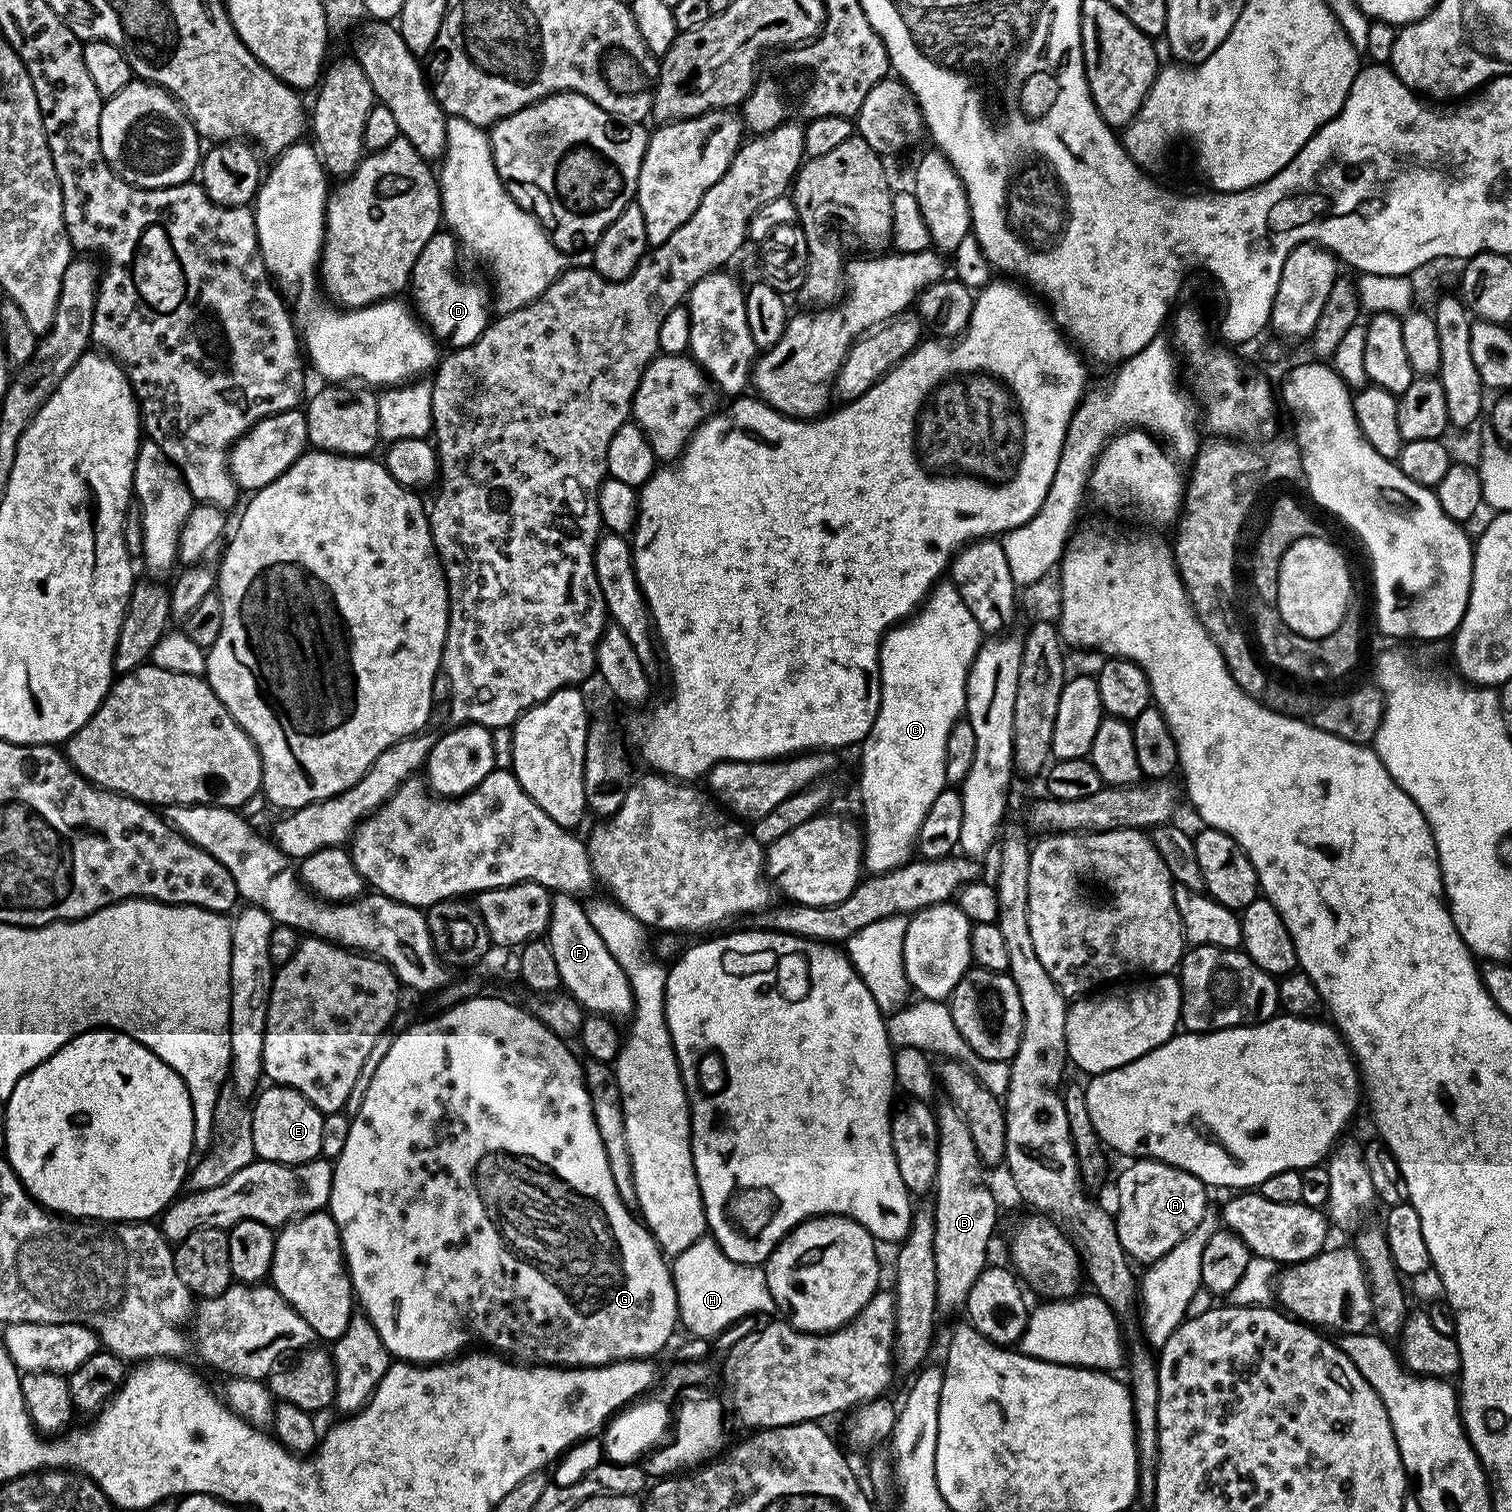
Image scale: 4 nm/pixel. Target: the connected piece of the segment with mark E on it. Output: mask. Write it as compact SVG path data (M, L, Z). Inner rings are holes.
M268 1086L262 1092L255 1097L256 1105L250 1108L256 1156L279 1164L301 1164L317 1159L324 1148L325 1113L318 1111L305 1096L298 1094L298 1090L293 1088Z

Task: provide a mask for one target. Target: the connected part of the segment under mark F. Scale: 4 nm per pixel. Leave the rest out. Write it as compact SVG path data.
M555 893L552 898L546 939L553 951L554 962L557 963L561 985L585 1011L595 1015L609 1015L616 1020L627 1019L635 1011L628 975L594 930L584 912L584 904L577 900L571 893Z

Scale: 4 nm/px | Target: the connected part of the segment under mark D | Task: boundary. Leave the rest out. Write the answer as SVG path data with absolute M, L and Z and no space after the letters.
M437 230L430 242L422 246L422 254L418 254L418 262L414 262L410 281L411 303L415 311L426 321L435 339L441 345L449 344L447 347L452 350L470 346L490 323L489 293L487 296L478 285L467 284L456 273L456 252L457 241L447 231Z

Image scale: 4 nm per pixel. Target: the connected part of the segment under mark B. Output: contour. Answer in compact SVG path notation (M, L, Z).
M944 1102L936 1113L936 1183L934 1203L934 1266L938 1274L936 1311L960 1312L970 1294L970 1286L989 1263L988 1243L996 1228L996 1200L986 1185L980 1184L982 1161L974 1146L970 1126L951 1102Z

